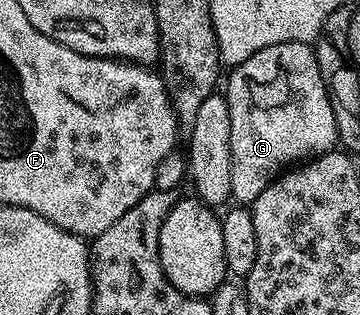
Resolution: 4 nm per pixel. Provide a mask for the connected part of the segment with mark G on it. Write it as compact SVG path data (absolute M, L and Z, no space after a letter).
M286 41L265 47L249 55L245 63L234 66L230 73L225 96L229 103L229 147L233 163L231 197L239 200L236 202L240 206L247 207L288 167L332 152L337 145L339 129L335 126L335 108L331 106L331 94L319 66L319 58L308 42Z

